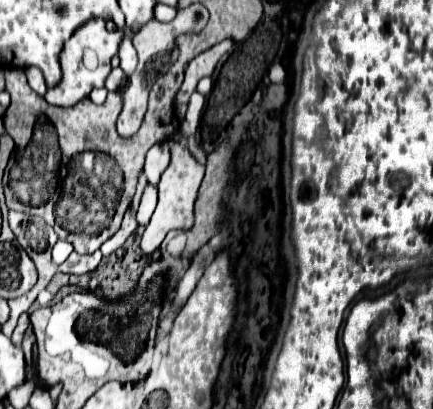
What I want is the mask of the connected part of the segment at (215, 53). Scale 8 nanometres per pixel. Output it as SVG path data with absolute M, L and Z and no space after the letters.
M225 39L217 45L213 45L211 49L203 51L199 57L195 57L187 69L185 69L185 81L183 81L183 87L179 89L175 96L174 104L175 108L178 109L181 105L187 104L191 93L195 91L195 85L199 83L201 77L207 77L213 73L217 61L233 47L233 41L231 39Z

